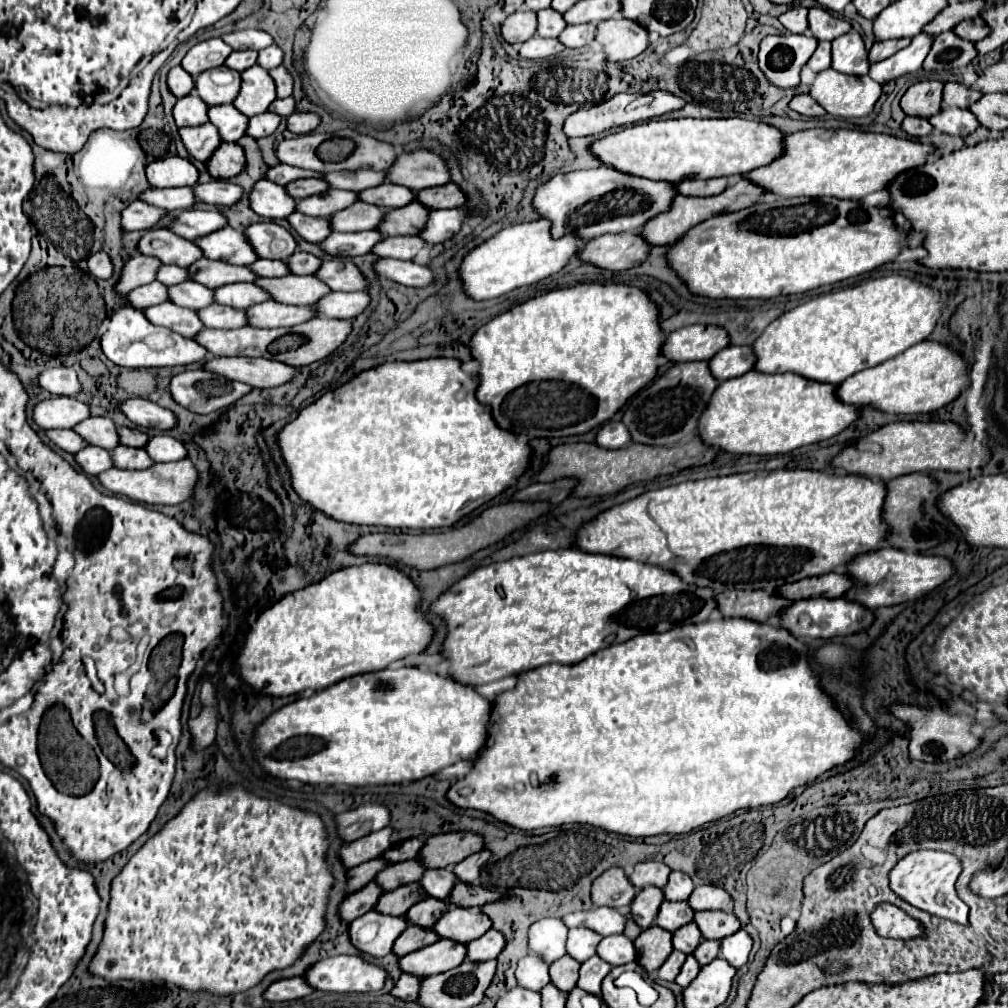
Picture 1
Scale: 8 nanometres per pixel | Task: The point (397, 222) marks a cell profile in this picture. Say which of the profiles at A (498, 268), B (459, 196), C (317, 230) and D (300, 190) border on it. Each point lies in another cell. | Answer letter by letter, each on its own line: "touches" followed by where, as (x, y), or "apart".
A: apart
B: touches (423, 204)
C: apart
D: apart

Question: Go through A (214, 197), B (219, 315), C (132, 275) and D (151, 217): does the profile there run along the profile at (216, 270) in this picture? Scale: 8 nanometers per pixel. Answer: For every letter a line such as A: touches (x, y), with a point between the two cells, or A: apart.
A: apart
B: apart
C: apart
D: apart

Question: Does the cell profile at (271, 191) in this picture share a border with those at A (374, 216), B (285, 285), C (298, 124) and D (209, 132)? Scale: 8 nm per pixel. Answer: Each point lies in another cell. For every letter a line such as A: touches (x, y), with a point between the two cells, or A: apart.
A: apart
B: apart
C: apart
D: apart

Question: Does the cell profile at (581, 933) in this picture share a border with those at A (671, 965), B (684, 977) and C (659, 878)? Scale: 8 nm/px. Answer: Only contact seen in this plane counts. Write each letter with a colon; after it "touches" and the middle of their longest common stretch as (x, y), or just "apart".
A: apart
B: apart
C: apart

